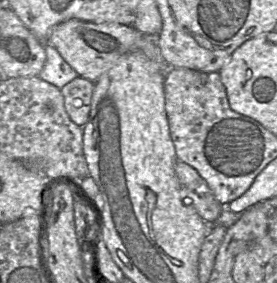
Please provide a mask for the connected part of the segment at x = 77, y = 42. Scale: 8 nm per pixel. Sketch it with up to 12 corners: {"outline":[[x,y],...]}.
{"outline":[[70,19],[47,42],[96,83],[126,54],[169,69],[156,37],[133,26]]}

